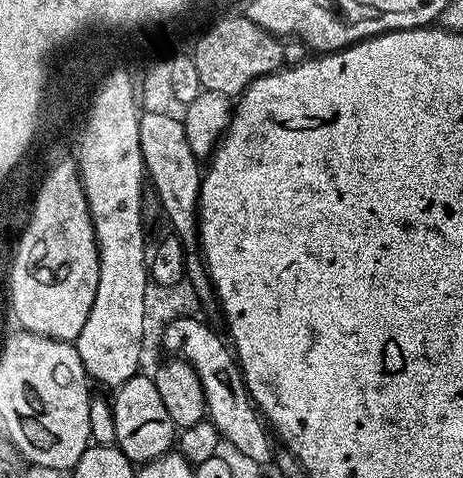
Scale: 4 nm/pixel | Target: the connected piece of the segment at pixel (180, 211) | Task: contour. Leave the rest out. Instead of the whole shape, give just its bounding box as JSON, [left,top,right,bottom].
[139,111,214,302]

